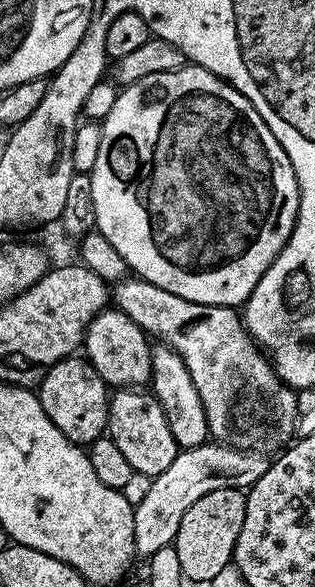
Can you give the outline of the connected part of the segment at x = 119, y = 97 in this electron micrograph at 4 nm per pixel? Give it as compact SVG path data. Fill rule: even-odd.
M185 64L173 72L157 72L153 76L145 76L131 86L124 86L115 95L113 112L102 119L101 149L97 152L97 164L89 171L92 180L92 200L95 209L95 223L98 233L113 244L128 267L146 282L157 284L157 288L165 288L173 296L181 296L197 304L210 306L242 307L247 297L257 288L257 280L265 276L269 264L277 260L281 248L289 240L299 215L299 185L293 172L293 164L289 164L289 156L277 144L277 136L269 132L269 124L261 120L261 112L249 104L249 100L229 82L222 82L216 74L194 64Z

